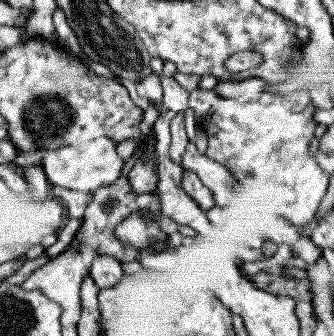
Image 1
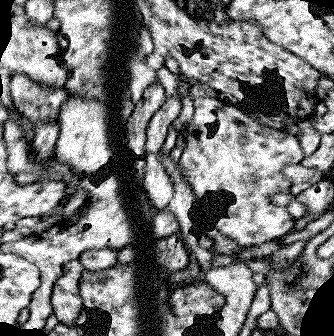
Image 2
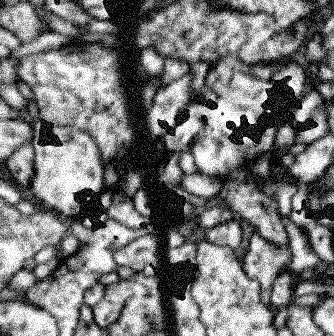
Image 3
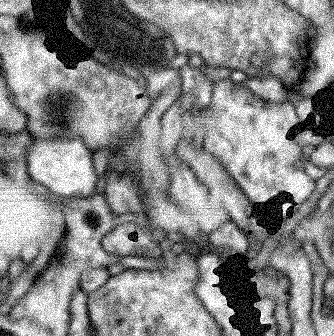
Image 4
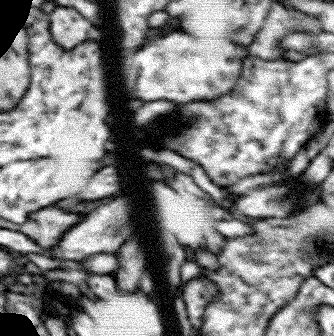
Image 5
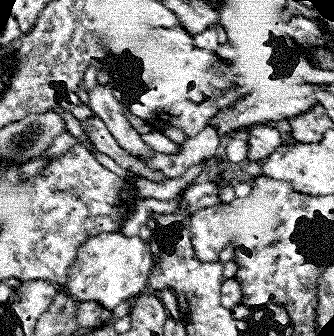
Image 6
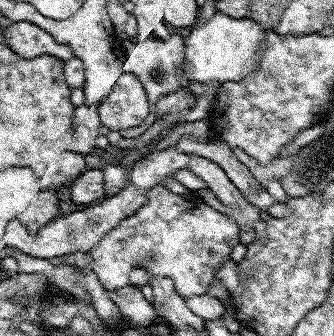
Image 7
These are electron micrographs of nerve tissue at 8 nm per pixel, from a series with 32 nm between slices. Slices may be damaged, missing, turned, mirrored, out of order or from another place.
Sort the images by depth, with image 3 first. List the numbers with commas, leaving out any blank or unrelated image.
3, 5, 6, 7, 2, 4, 1

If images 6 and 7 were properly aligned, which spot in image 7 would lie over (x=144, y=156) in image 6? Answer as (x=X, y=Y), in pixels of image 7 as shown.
(x=202, y=164)

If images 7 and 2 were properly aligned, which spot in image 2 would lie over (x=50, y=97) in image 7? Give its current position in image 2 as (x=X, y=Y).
(x=122, y=286)

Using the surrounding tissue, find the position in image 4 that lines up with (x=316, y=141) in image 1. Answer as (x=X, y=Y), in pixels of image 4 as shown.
(x=304, y=156)

